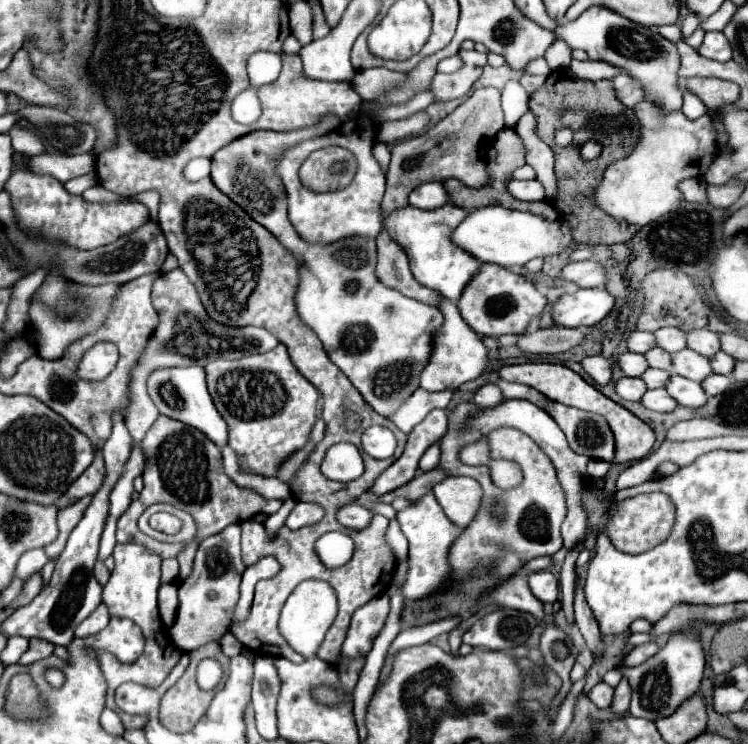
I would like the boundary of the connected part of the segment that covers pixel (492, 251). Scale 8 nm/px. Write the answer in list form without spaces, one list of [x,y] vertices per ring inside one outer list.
[[[495,204],[467,212],[463,224],[459,224],[451,232],[451,242],[461,250],[469,252],[479,262],[493,262],[503,268],[513,268],[513,266],[525,266],[533,258],[559,254],[573,244],[573,238],[567,224],[563,224],[561,220],[547,222],[539,216],[531,216],[527,212],[509,210]]]

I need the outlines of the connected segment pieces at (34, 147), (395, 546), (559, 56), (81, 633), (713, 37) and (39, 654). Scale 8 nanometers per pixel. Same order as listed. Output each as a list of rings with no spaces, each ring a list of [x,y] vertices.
[[[23,126],[23,132],[11,132],[11,140],[13,140],[15,152],[25,152],[25,154],[31,154],[31,156],[45,152],[45,144],[43,144],[41,136],[35,134],[27,126]]]
[[[396,519],[389,522],[389,528],[387,528],[387,532],[385,532],[385,542],[387,542],[387,546],[391,548],[397,564],[401,564],[401,562],[407,560],[409,544],[407,544],[407,540],[405,540],[405,536],[400,530],[399,523]]]
[[[561,40],[553,42],[549,46],[549,50],[545,52],[545,60],[551,68],[561,68],[561,66],[569,66],[571,62],[571,48],[567,48],[567,44],[563,44]]]
[[[101,603],[91,616],[87,616],[87,620],[83,620],[83,624],[79,624],[79,628],[75,628],[75,636],[85,638],[89,634],[101,632],[107,626],[110,620],[110,615],[107,606]]]
[[[707,32],[699,48],[699,54],[717,62],[727,62],[731,60],[731,46],[727,38],[723,36],[723,32]]]
[[[31,638],[27,652],[19,658],[19,664],[31,664],[31,662],[47,658],[51,654],[53,654],[53,644],[51,642],[41,640],[41,638]]]

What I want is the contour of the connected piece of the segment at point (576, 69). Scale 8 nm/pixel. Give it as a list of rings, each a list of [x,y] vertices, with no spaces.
[[[573,59],[570,66],[572,73],[581,79],[601,80],[601,78],[613,78],[617,74],[621,74],[615,66],[607,66],[605,62],[593,62],[593,60],[576,60]]]

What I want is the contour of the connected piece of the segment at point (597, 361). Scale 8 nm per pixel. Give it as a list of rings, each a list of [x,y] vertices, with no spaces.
[[[585,356],[581,366],[597,384],[607,384],[611,380],[611,360],[603,356]]]

